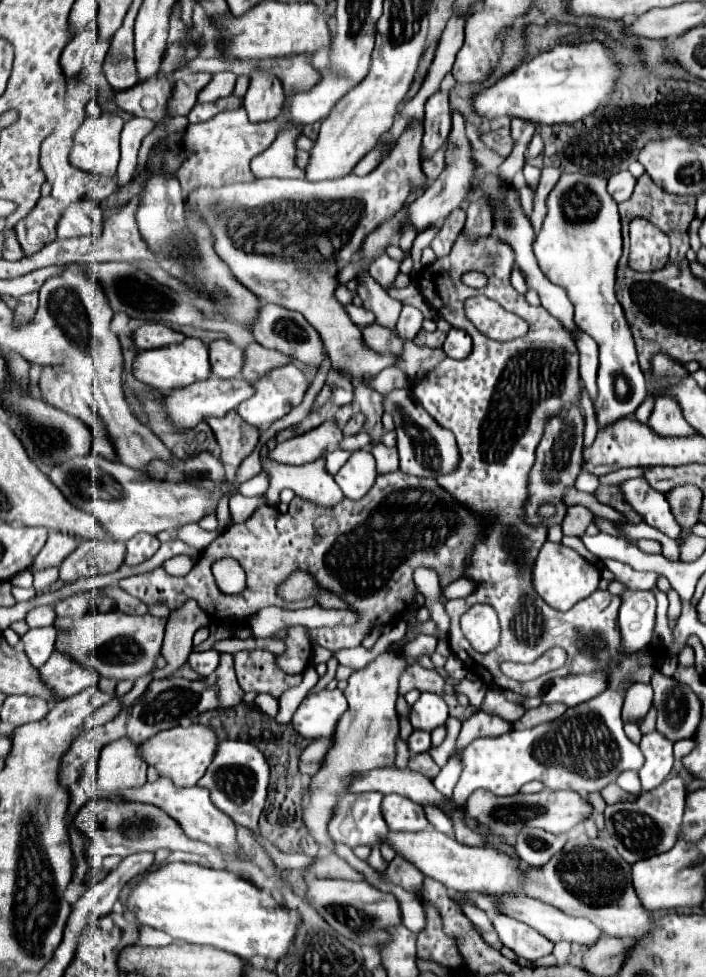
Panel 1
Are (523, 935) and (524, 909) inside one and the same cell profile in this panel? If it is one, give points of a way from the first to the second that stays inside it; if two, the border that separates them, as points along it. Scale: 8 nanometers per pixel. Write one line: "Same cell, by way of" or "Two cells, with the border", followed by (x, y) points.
Two cells, with the border (499, 915), (503, 914), (526, 923), (553, 943)

